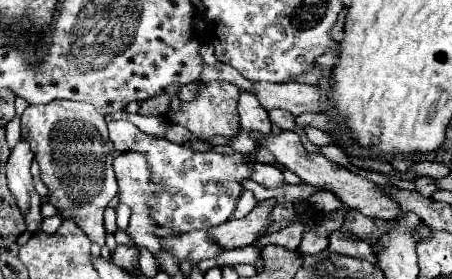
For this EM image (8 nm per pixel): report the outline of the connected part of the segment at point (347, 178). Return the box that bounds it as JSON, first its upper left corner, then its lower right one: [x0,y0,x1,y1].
[257,131,403,221]

